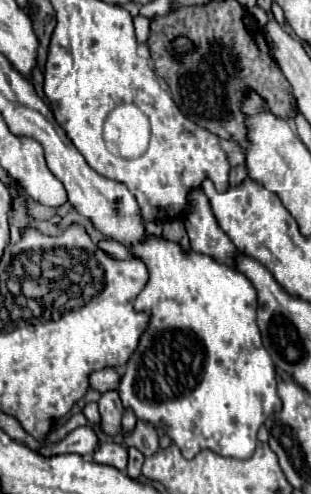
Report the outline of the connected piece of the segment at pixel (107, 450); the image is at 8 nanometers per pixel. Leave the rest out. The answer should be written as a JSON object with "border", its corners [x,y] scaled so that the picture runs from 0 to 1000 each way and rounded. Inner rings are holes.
{"border":[[[331,897],[299,929],[312,937],[338,937],[338,941],[357,941],[357,945],[376,945],[383,953],[402,953],[408,945],[408,909],[395,901],[376,901],[376,897]]]}

